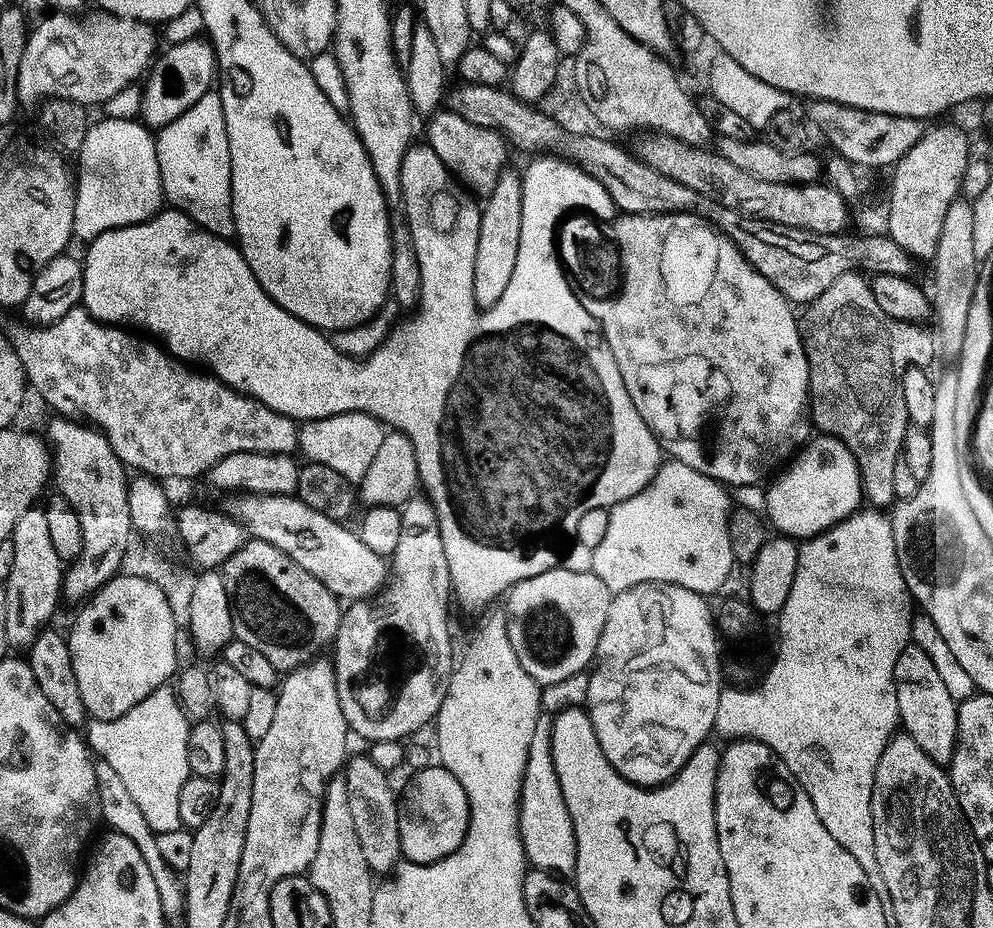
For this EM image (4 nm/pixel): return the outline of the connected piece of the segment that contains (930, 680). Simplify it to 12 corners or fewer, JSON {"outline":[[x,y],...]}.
{"outline":[[926,650],[894,666],[903,731],[941,766],[952,759],[958,702]]}

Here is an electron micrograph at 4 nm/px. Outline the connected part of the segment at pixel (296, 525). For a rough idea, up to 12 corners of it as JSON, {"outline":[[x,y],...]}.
{"outline":[[236,494],[245,533],[341,601],[390,576],[359,534],[295,495]]}

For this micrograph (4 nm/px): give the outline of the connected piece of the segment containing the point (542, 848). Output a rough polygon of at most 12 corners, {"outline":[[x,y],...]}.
{"outline":[[541,715],[524,771],[524,858],[576,875],[576,839],[554,774],[552,716]]}

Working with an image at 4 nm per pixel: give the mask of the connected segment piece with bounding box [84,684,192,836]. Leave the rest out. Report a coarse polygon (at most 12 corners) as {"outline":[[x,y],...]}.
{"outline":[[164,685],[89,749],[122,777],[157,836],[181,831],[190,720]]}

